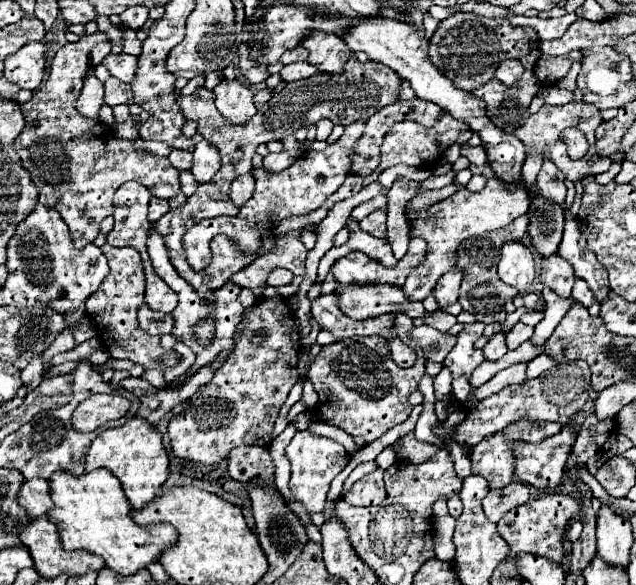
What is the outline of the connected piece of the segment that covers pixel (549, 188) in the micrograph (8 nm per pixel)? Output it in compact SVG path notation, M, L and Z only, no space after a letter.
M544 159L544 165L538 173L538 189L540 189L540 195L548 201L548 203L554 203L554 205L564 205L564 199L566 199L566 185L564 185L564 175L560 173L560 169Z

